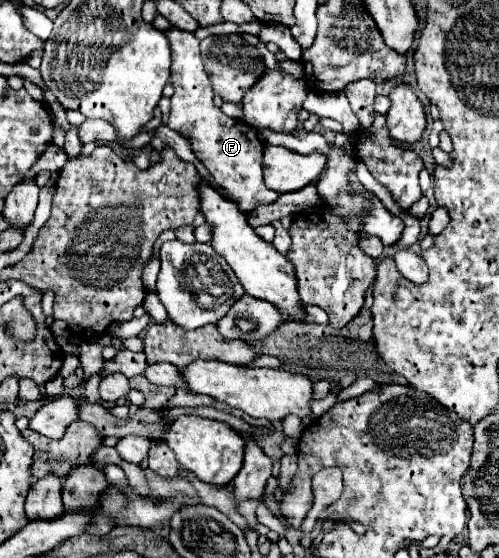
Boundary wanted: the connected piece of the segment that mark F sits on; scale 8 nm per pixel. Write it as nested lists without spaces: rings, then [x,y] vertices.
[[[172,29],[166,35],[172,47],[172,85],[174,85],[168,127],[178,131],[180,135],[194,139],[192,141],[194,155],[210,171],[218,187],[240,207],[240,211],[250,213],[256,207],[274,203],[278,199],[278,193],[268,189],[262,179],[264,143],[260,143],[258,131],[242,121],[224,115],[214,105],[212,85],[200,59],[198,49],[200,41],[196,39],[196,35],[182,29]]]

